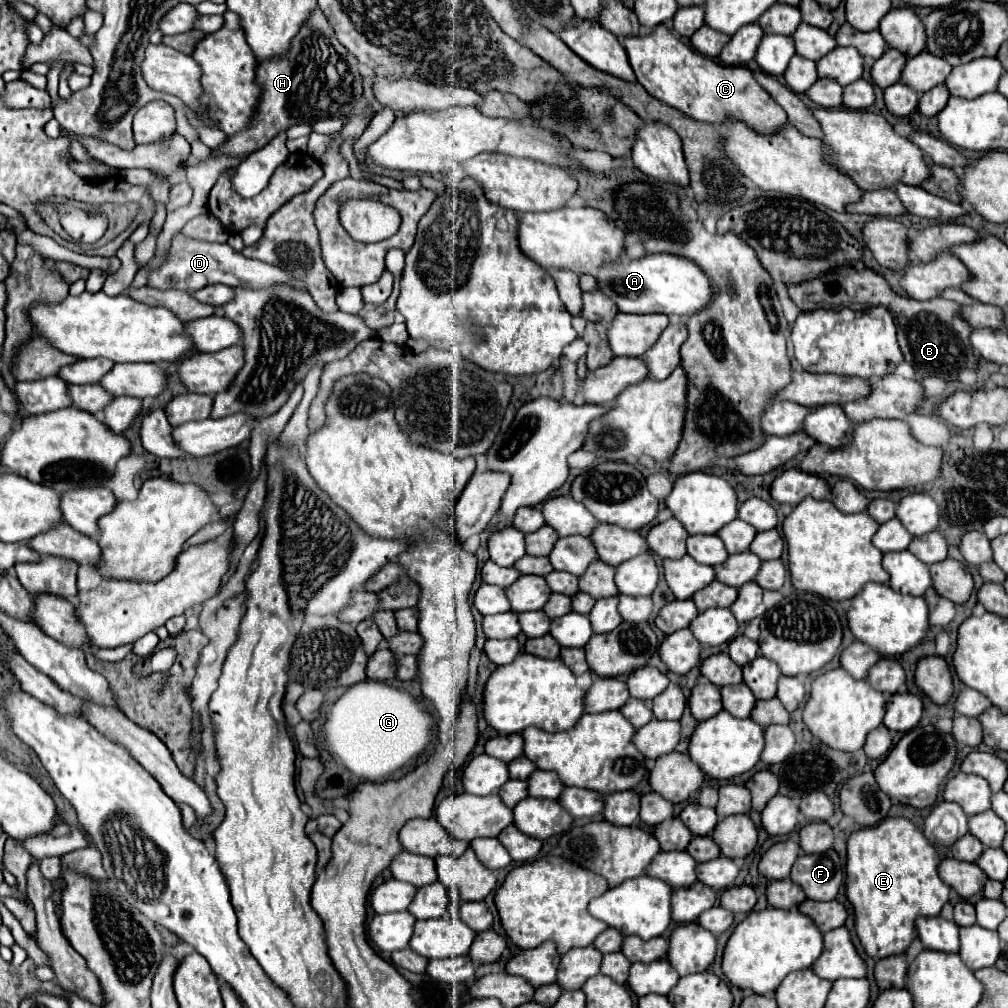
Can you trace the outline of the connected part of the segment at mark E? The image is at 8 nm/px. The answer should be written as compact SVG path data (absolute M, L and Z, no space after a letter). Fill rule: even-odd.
M886 818L886 820L880 822L880 826L876 824L876 826L870 826L870 828L860 828L860 830L856 830L856 832L850 834L850 838L848 838L848 862L846 862L846 880L848 880L846 882L846 896L848 896L848 900L854 906L854 912L856 912L856 932L858 932L858 938L860 938L860 942L862 942L862 946L864 946L864 950L866 950L868 956L880 960L880 958L886 958L886 956L904 952L912 944L912 940L918 936L916 926L914 926L916 918L918 916L938 916L940 914L940 910L948 902L948 894L950 894L950 886L944 884L940 880L940 876L938 876L940 860L942 858L938 856L936 848L926 840L924 832L914 822L910 822L908 818Z

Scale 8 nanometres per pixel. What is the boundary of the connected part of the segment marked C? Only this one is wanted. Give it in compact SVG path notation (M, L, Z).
M664 24L656 26L654 32L646 36L624 36L622 46L638 82L650 96L700 122L718 124L728 114L734 114L756 132L776 132L782 124L786 124L782 108L768 96L768 92L764 92L764 88L760 88L748 68L724 66L704 54L698 54Z

